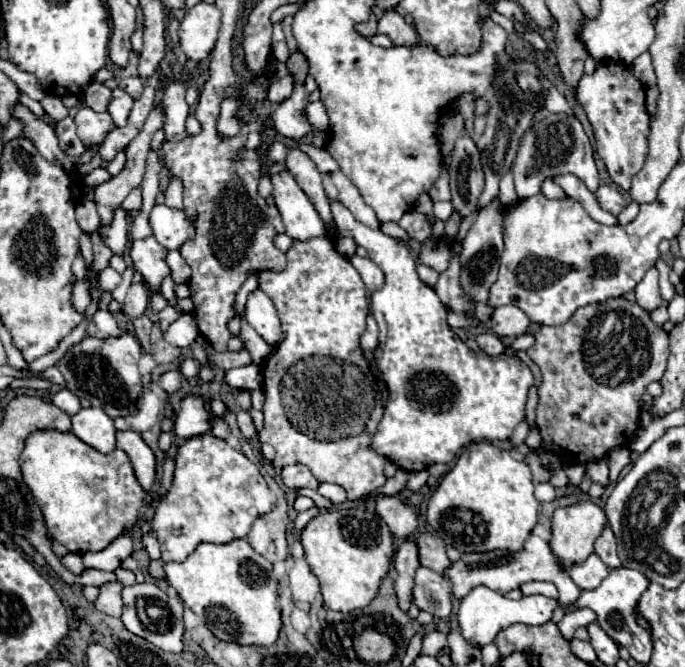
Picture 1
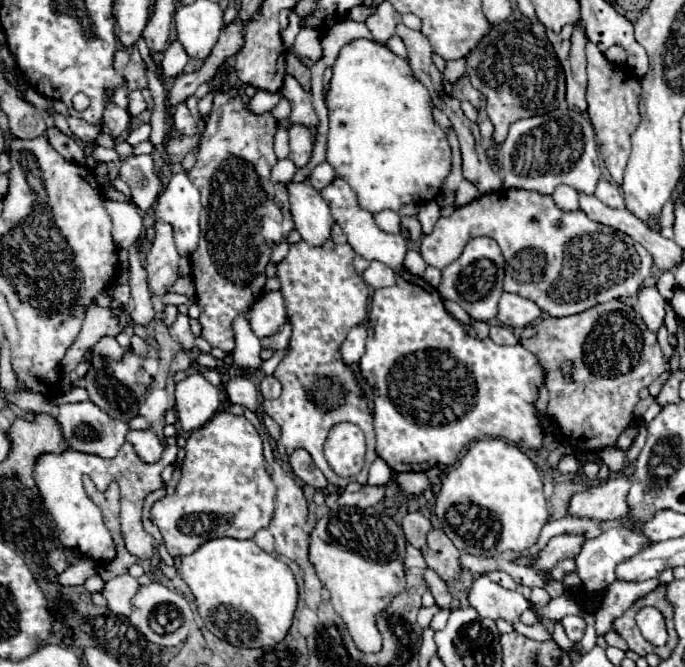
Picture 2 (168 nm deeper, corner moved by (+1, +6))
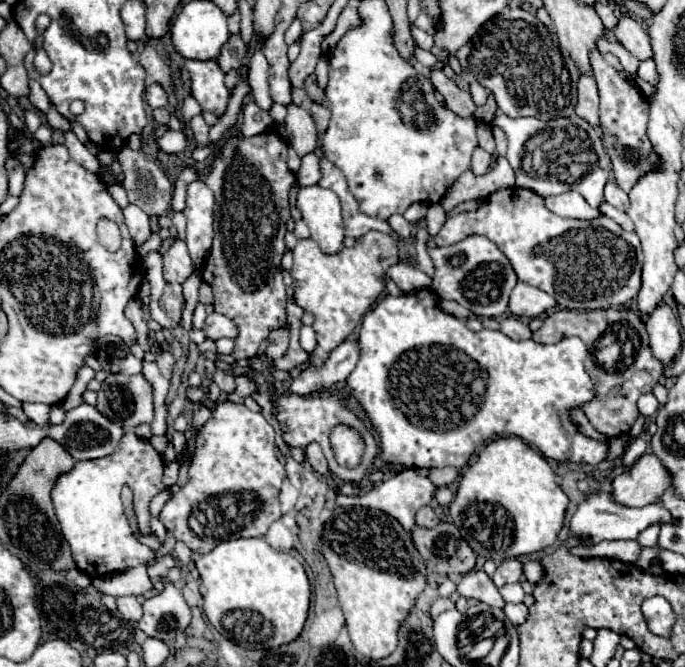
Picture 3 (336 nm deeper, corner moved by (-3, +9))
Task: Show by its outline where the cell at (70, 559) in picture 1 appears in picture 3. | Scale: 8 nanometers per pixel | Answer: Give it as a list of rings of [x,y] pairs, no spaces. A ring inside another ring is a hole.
[[[139,565],[135,569],[127,569],[123,573],[113,573],[107,577],[95,577],[93,587],[99,589],[99,593],[103,593],[103,595],[113,595],[113,597],[143,595],[149,589],[153,589],[143,565]]]

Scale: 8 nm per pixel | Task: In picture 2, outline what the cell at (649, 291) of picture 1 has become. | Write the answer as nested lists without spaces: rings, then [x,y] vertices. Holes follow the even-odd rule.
[[[655,286],[643,288],[639,292],[639,314],[653,334],[657,334],[665,322],[665,306],[667,300],[659,294]]]

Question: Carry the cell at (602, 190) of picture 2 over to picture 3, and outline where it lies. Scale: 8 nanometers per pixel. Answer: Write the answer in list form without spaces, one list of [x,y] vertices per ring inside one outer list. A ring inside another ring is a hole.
[[[609,181],[605,185],[605,201],[611,203],[613,207],[619,207],[619,209],[627,209],[629,207],[629,197],[623,189],[619,189],[619,185],[615,181]]]

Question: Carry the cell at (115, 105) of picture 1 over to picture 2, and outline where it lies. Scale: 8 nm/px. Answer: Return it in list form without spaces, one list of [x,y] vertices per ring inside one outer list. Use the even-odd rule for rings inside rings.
[[[139,90],[129,92],[129,110],[131,110],[131,116],[137,116],[143,110],[147,110],[147,102]]]

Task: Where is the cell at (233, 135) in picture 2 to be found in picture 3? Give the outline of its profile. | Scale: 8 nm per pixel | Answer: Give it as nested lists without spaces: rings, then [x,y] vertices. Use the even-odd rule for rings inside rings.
[[[265,131],[253,137],[227,137],[221,141],[219,151],[211,159],[209,173],[205,175],[205,185],[215,195],[215,237],[209,257],[203,263],[201,277],[213,289],[213,307],[217,313],[229,317],[237,327],[237,337],[233,339],[233,357],[253,357],[267,339],[271,329],[285,325],[285,301],[287,287],[281,275],[281,257],[285,253],[285,231],[287,221],[291,219],[289,211],[289,187],[295,181],[295,175],[289,171],[287,163],[287,143],[273,131]]]

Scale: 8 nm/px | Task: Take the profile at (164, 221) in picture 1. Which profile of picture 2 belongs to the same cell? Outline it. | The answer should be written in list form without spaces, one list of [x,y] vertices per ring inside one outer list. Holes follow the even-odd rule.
[[[187,173],[175,174],[167,188],[159,195],[155,214],[159,220],[173,224],[175,246],[183,258],[189,258],[199,242],[199,190],[193,186]]]

